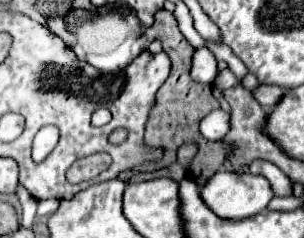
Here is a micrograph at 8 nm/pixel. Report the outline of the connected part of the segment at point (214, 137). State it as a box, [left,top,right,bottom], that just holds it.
[200,109,228,141]

